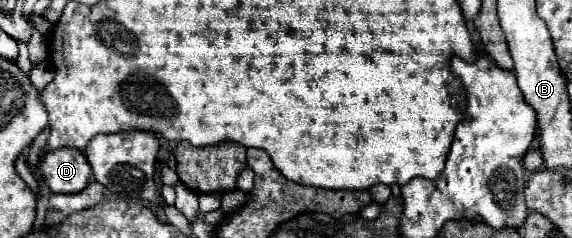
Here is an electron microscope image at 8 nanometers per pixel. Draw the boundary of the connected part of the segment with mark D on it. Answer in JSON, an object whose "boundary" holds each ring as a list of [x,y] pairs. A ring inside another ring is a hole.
{"boundary":[[[54,149],[38,167],[52,193],[78,193],[92,177],[86,155],[80,149]]]}

